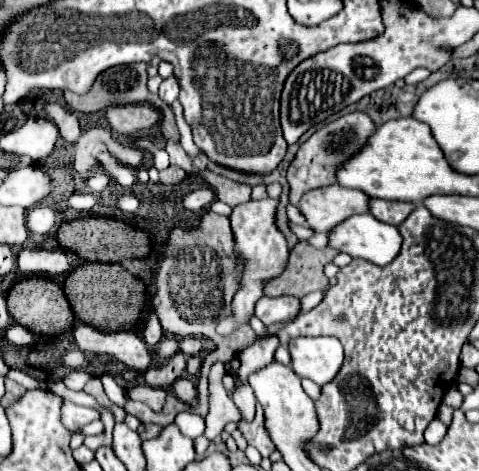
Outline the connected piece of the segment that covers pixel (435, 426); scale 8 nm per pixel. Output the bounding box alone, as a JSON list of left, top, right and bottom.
[424,417,447,445]

